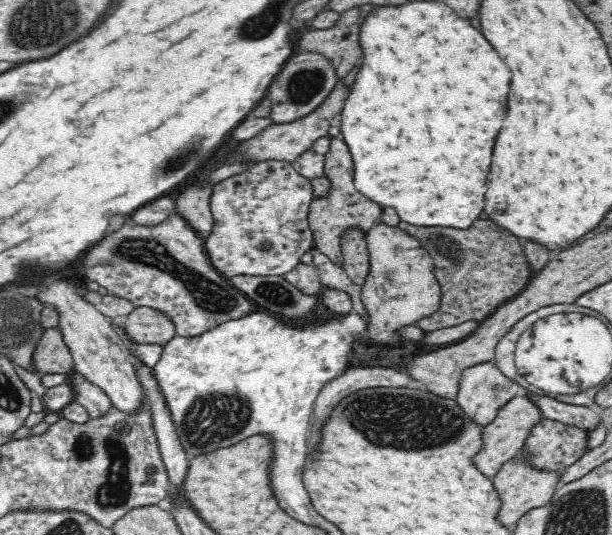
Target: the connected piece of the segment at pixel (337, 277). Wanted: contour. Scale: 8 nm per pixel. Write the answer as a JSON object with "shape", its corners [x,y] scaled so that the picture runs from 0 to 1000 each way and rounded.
{"shape":[[[518,469],[510,471],[510,492],[521,505],[525,529],[531,538],[552,540],[570,550],[575,563],[575,578],[583,589],[600,596],[603,581],[593,568],[590,548],[593,535],[583,533],[569,514],[560,499],[547,495],[533,477]]]}

